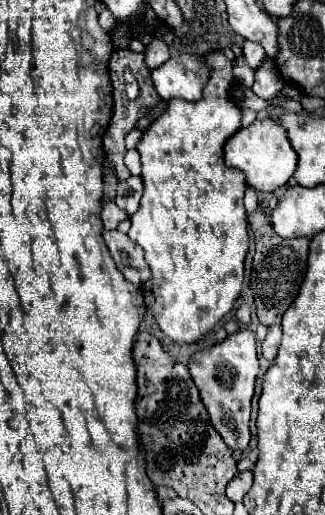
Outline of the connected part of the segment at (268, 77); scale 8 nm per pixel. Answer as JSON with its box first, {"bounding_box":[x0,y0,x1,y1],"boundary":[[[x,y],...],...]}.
{"bounding_box":[252,59,284,101],"boundary":[[[266,59],[264,65],[256,69],[252,91],[262,99],[272,101],[276,99],[276,95],[280,95],[282,87],[284,87],[284,77],[280,75],[274,59]]]}

